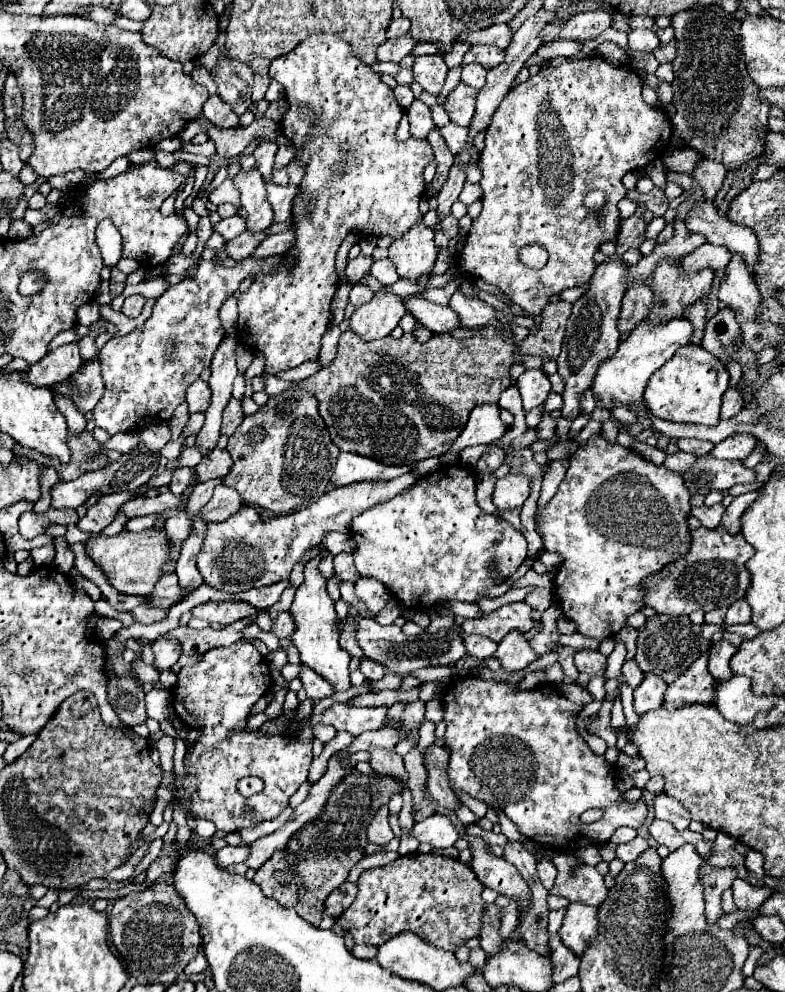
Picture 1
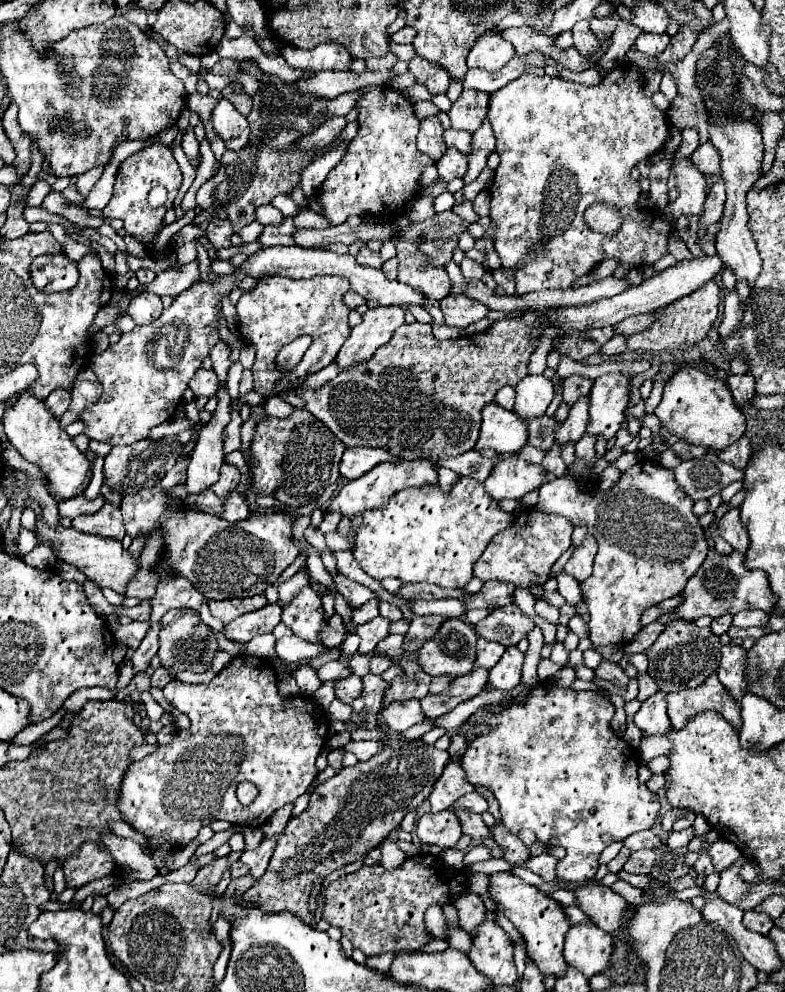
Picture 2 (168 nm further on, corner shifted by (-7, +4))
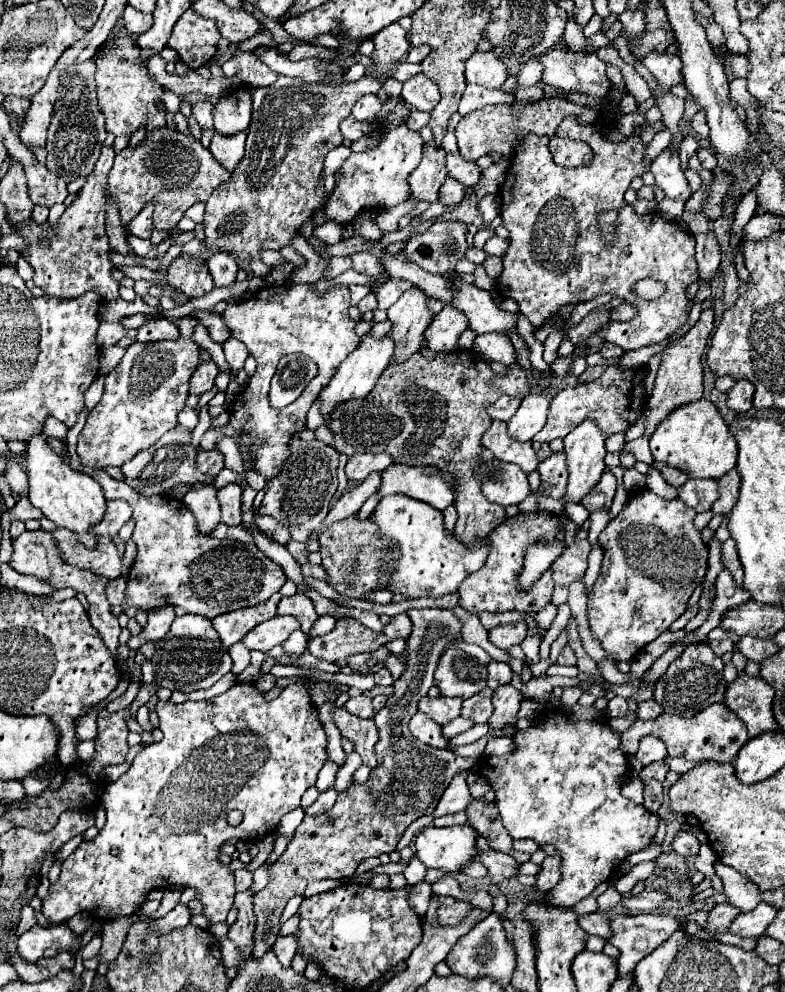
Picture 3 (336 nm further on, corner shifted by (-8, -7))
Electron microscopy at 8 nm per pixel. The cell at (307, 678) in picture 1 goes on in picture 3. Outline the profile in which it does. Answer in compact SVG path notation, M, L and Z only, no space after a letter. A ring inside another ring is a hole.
M358 695L358 697L350 697L344 705L352 715L358 715L358 717L374 717L374 711L372 711L372 699L366 697L366 695Z

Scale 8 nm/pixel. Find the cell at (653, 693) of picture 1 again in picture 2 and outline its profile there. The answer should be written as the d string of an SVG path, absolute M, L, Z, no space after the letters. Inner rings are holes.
M657 692L649 700L645 700L635 714L635 726L643 732L645 736L663 736L671 730L671 722L667 718L667 708L665 708L665 694Z

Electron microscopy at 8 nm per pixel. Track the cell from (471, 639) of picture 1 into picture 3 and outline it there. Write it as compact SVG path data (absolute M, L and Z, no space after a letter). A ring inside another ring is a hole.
M490 661L488 663L488 681L486 681L486 685L490 689L496 689L498 685L504 685L504 681L510 681L510 679L512 679L510 665L500 663L500 661Z

